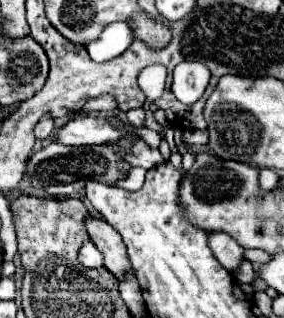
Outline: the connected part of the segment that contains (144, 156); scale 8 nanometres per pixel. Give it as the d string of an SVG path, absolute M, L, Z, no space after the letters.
M136 141L134 147L132 147L124 157L130 161L132 167L144 167L144 169L152 169L152 167L164 163L160 151L148 147L148 145L142 143L142 141Z

